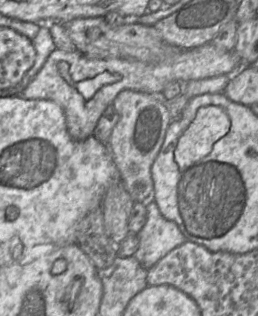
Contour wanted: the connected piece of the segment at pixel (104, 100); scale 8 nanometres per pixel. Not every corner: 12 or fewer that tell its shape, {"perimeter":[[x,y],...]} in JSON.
{"perimeter":[[212,41],[157,64],[56,48],[19,94],[57,103],[93,135],[123,90],[240,70]]}

